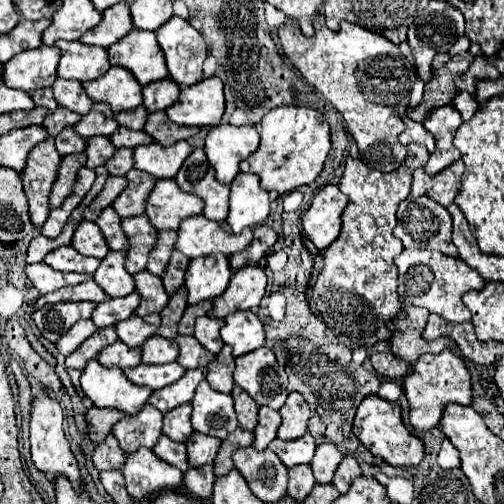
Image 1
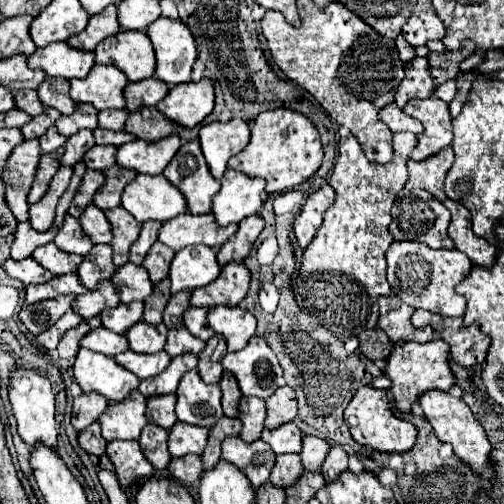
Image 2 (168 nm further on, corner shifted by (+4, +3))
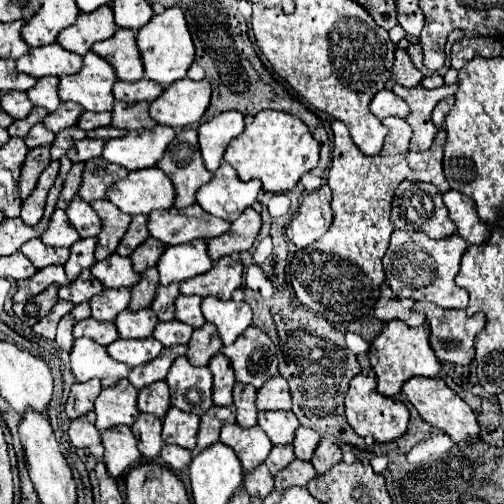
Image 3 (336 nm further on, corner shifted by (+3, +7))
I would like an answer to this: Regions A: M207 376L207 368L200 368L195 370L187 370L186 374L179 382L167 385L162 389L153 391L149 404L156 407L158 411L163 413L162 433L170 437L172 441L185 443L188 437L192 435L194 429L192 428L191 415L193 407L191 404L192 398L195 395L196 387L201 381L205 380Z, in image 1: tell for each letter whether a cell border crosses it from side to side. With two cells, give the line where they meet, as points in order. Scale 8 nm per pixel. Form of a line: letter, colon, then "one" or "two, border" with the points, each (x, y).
A: two, border (190, 403), (187, 402), (180, 406), (175, 406), (163, 414)

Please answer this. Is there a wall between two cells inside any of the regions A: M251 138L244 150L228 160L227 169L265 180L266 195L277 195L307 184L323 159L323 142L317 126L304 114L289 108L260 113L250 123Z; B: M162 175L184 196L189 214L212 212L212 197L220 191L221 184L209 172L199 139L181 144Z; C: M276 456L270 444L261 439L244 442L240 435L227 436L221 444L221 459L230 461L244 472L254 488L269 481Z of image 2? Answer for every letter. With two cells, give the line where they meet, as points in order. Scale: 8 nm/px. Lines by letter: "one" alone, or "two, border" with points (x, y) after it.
A: one
B: one
C: one

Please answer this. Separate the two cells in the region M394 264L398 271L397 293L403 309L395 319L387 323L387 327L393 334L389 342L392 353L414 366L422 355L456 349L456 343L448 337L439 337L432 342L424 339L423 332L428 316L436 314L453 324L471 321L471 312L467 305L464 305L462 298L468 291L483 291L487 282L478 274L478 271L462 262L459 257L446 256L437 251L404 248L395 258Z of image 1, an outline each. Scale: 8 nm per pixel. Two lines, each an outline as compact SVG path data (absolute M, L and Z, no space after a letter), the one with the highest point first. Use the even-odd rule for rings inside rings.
M404 248L395 258L394 264L398 271L397 293L402 304L424 307L430 314L439 315L453 324L471 321L471 312L462 298L468 291L483 291L487 282L462 259L437 251Z
M403 304L401 313L387 323L393 334L389 342L392 353L412 366L427 353L438 354L444 350L456 349L456 343L448 337L439 337L432 342L424 339L423 332L430 315L424 307Z

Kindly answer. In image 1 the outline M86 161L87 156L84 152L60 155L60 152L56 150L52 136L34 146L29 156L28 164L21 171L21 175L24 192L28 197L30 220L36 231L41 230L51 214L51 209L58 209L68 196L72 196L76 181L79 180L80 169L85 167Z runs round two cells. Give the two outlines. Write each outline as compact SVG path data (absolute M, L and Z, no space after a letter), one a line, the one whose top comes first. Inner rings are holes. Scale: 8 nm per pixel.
M52 136L34 146L28 164L21 171L24 192L28 197L30 220L40 231L51 214L49 197L58 178L62 155L56 150Z
M84 152L63 155L62 162L60 162L58 178L56 178L52 186L51 195L49 197L51 209L58 209L68 196L72 196L76 181L79 180L80 169L85 167L86 161L87 156Z

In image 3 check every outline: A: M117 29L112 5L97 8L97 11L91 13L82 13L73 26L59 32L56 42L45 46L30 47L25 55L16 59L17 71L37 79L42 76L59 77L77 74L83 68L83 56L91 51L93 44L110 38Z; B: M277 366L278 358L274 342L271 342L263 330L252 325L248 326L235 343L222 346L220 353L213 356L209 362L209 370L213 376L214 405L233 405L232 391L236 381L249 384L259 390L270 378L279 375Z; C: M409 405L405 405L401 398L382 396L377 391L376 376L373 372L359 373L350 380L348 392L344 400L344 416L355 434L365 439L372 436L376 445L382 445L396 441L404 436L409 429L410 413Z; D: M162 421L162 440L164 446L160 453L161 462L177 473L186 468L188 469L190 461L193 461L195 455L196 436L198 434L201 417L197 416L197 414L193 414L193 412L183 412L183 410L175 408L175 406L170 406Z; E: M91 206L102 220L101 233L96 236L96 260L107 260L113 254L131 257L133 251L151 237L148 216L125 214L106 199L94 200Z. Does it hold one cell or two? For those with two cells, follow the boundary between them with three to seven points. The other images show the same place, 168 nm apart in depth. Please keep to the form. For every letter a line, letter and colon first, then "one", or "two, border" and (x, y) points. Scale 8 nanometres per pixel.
A: two, border (56, 42), (69, 50), (82, 56)
B: two, border (220, 353), (229, 360), (236, 380)
C: one
D: two, border (164, 444), (181, 445), (193, 451)
E: two, border (132, 216), (125, 233), (117, 244), (116, 253)

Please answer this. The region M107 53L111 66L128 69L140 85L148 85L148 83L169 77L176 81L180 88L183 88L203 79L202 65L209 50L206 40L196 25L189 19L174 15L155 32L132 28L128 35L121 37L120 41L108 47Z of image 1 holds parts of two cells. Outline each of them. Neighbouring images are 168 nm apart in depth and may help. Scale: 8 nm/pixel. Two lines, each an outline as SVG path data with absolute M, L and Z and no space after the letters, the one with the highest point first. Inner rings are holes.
M174 15L155 34L165 55L169 78L180 88L200 82L203 79L202 65L209 50L196 25Z
M132 28L128 35L108 47L107 53L111 66L128 69L140 85L169 77L165 55L155 32Z

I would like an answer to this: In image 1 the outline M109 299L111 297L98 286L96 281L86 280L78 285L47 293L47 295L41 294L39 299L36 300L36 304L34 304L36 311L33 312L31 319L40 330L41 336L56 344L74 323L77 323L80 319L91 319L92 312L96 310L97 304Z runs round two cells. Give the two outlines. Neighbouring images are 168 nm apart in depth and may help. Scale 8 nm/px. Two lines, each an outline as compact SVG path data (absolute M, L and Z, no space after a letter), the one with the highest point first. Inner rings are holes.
M86 280L78 285L64 287L47 295L40 295L34 307L36 310L44 306L52 306L57 303L92 301L93 303L103 303L111 299L110 296L98 286L93 280Z
M92 301L57 303L44 306L33 312L31 319L40 330L41 336L56 344L80 319L91 319L97 303Z

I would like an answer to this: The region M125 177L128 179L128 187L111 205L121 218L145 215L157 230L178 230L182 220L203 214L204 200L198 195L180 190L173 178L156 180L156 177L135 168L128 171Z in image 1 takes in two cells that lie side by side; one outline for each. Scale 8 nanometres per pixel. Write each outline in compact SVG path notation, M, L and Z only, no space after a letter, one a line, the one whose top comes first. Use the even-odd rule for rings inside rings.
M135 168L128 171L125 177L128 187L117 196L111 207L121 218L145 215L146 202L156 186L156 177Z
M158 179L146 202L145 216L157 230L178 230L182 220L202 215L204 207L203 199L180 190L175 179Z

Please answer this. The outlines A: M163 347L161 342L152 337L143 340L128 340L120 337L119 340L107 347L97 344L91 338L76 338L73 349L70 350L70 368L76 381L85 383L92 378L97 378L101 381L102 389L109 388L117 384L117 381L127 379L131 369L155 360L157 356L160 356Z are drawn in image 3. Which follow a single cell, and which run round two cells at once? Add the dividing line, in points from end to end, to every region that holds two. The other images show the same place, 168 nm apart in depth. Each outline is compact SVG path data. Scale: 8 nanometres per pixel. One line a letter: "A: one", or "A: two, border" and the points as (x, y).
A: two, border (106, 347), (106, 351), (114, 359), (132, 368)

